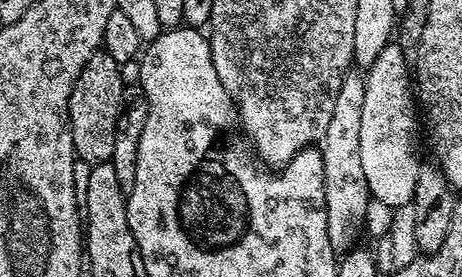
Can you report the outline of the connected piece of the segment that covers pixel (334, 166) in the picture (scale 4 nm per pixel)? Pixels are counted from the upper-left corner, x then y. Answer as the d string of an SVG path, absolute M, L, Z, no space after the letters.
M349 71L338 87L338 99L334 99L334 112L326 126L326 135L319 146L324 168L326 187L326 227L330 231L330 243L337 251L347 251L357 244L364 220L368 217L368 192L366 174L362 171L361 151L358 151L362 131L362 103L366 96L364 78L359 72Z

